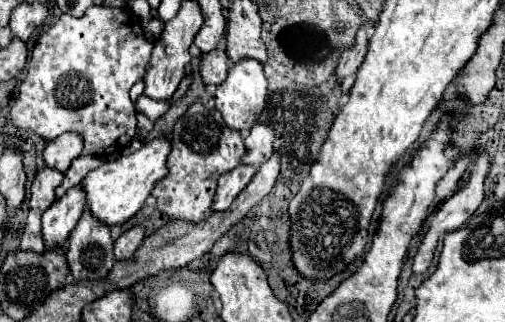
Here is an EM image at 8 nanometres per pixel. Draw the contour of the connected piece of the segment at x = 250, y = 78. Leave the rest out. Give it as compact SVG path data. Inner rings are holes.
M243 58L235 66L231 66L229 76L217 86L215 92L217 110L233 130L251 128L257 122L261 110L265 108L265 98L267 98L267 78L263 74L263 64L253 58Z

